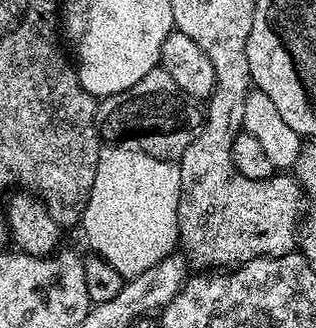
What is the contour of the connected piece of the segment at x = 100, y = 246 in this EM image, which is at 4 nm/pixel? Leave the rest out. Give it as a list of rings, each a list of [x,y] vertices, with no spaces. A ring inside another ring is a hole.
[[[106,147],[98,154],[96,179],[82,212],[80,230],[86,236],[93,252],[103,257],[123,279],[129,279],[156,267],[165,257],[171,256],[178,245],[178,204],[180,203],[180,171],[173,161],[156,159],[135,149]]]

